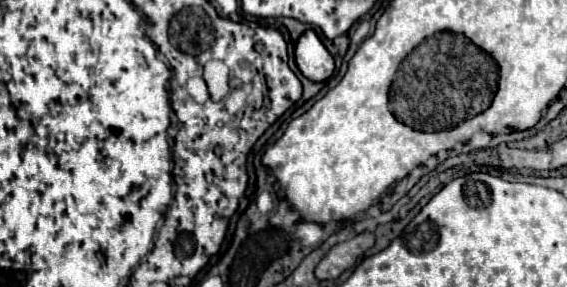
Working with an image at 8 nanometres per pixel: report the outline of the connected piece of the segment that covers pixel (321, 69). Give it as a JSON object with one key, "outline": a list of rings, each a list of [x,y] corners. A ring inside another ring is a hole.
{"outline":[[[307,29],[295,43],[295,63],[299,67],[299,71],[311,79],[311,81],[325,81],[327,77],[331,77],[335,63],[333,57],[329,55],[329,51],[325,49],[325,45],[321,43],[319,35],[313,29]]]}

